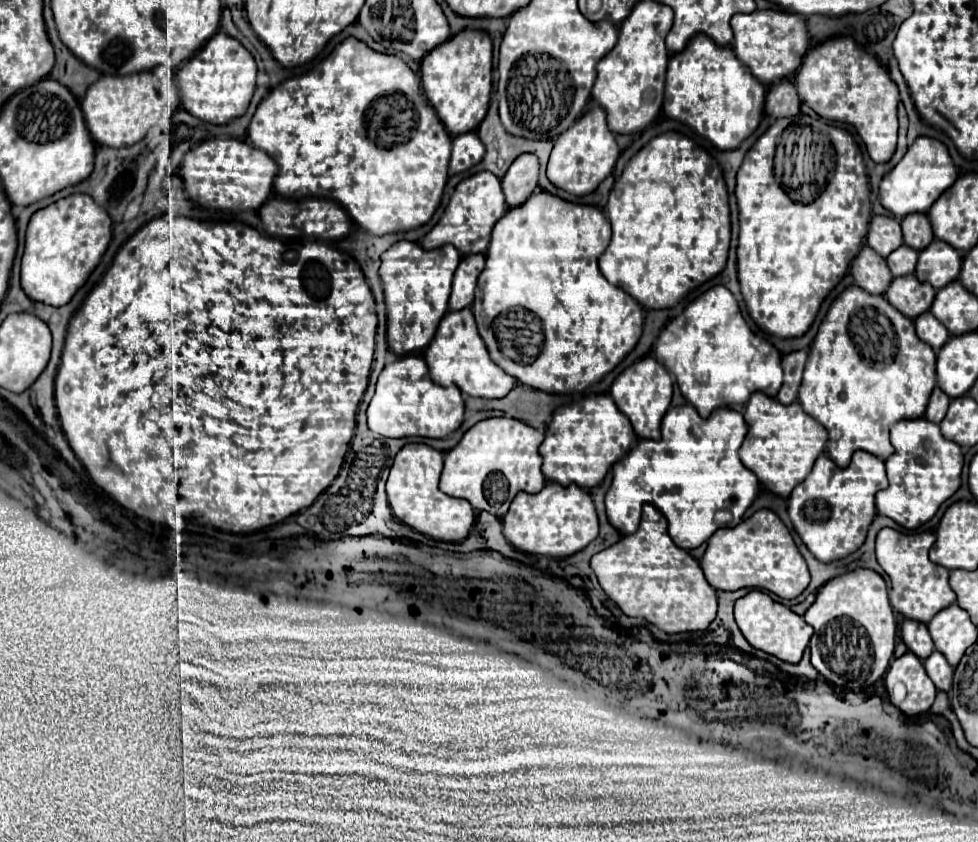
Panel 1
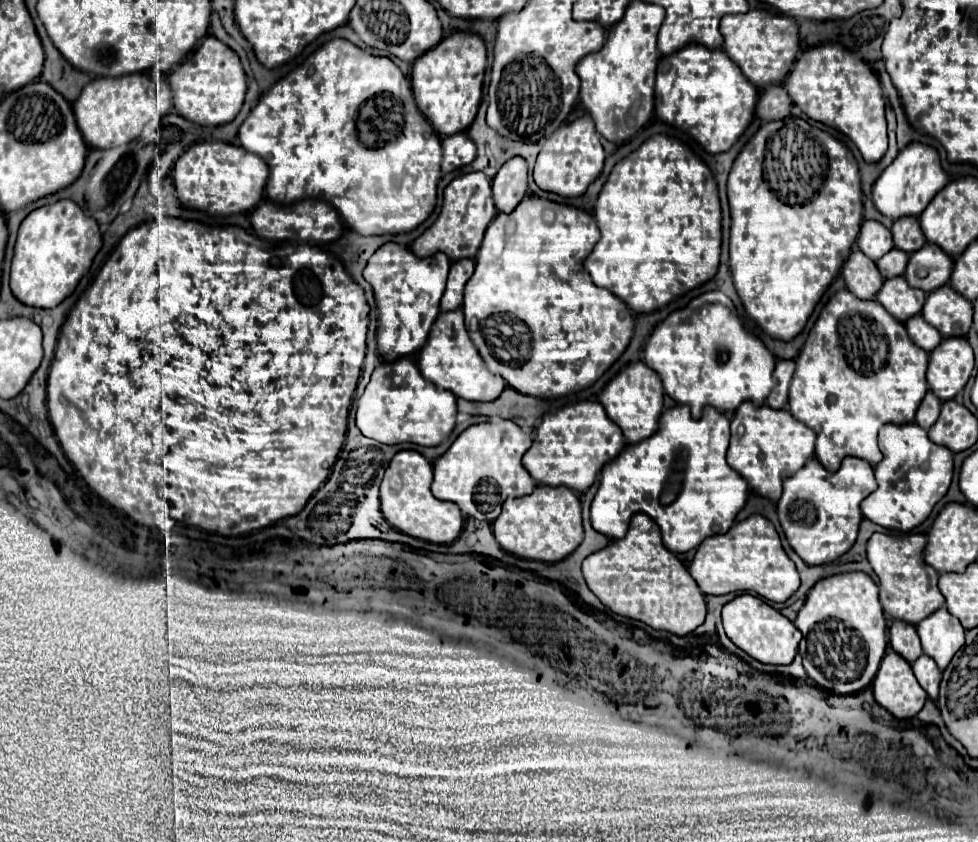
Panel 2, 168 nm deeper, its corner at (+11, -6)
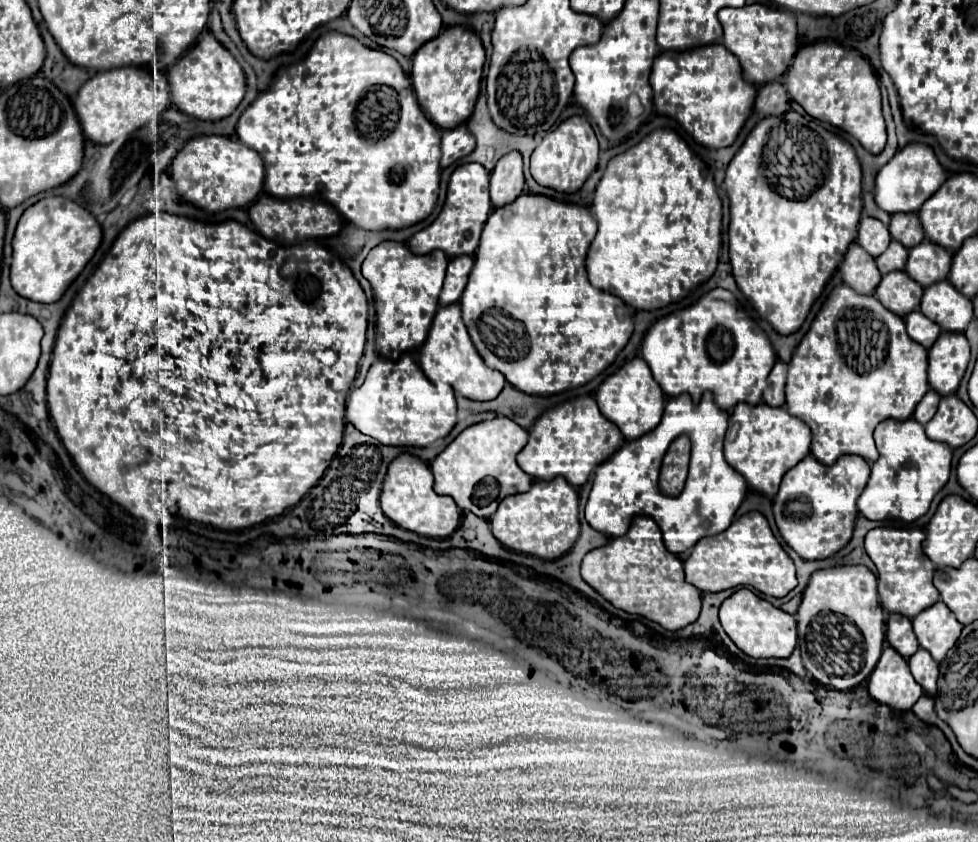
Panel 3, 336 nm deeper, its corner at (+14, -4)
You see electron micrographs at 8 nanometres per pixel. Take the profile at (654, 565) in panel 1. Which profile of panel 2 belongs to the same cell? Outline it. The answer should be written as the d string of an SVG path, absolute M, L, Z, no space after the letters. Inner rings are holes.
M634 514L628 534L582 562L588 588L614 614L640 620L654 630L686 636L706 618L706 600L684 564L664 548L658 524L646 514Z

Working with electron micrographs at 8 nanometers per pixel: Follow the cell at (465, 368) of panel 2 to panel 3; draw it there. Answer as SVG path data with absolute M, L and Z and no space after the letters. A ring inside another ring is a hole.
M455 302L453 306L441 306L437 310L437 316L433 318L433 326L429 330L429 336L421 348L419 358L421 370L431 382L445 382L455 392L469 400L493 400L499 396L499 392L505 386L505 376L497 370L491 370L485 366L483 358L477 354L467 328L461 320L461 306Z

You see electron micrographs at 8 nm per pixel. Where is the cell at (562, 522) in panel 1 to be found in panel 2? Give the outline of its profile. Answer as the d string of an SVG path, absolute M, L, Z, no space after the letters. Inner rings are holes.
M536 486L536 490L522 498L508 498L502 504L502 514L492 524L494 536L498 544L526 560L540 560L540 562L560 562L568 554L572 554L580 542L584 540L582 528L582 514L580 514L580 500L574 492L566 486Z

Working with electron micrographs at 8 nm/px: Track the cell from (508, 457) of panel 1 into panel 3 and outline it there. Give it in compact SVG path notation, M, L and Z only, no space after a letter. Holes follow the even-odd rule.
M497 416L493 420L485 420L485 422L479 422L479 424L473 424L469 428L465 428L433 462L431 462L431 472L435 476L435 492L437 494L445 494L445 496L451 496L455 500L455 504L461 508L461 510L469 510L473 512L475 516L481 516L481 518L491 518L499 506L499 502L505 498L505 496L511 496L511 494L519 494L519 492L527 492L533 484L533 478L529 474L525 474L517 462L515 462L515 456L517 452L521 452L521 448L525 446L527 442L527 430L523 430L519 424L515 424L513 420L505 418L505 416Z

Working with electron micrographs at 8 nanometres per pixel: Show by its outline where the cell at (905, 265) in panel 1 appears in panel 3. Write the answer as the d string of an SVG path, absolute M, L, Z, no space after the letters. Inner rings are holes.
M893 240L889 244L889 248L875 262L877 262L877 268L881 274L889 274L893 270L903 270L907 256L909 256L909 250L905 246L901 246L901 242Z

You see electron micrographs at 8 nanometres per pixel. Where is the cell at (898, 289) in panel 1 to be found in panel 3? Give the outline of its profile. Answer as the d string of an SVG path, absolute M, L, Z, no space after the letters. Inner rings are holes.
M895 270L883 276L875 290L877 300L897 316L907 316L909 312L919 308L921 296L923 296L923 286L913 282L905 272Z

